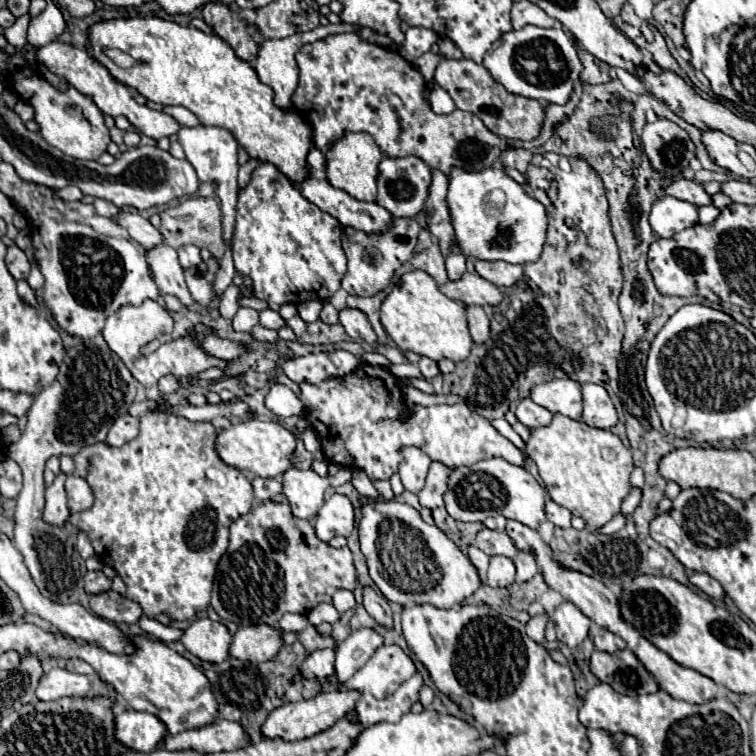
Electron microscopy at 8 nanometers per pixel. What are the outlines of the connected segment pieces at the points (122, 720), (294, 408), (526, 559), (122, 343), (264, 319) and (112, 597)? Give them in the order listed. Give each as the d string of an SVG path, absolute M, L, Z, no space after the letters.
M124 710L116 714L116 738L138 752L152 752L160 748L166 736L166 726L148 712Z
M274 382L266 396L266 408L278 416L302 416L304 404L300 398L286 386Z
M518 552L514 558L516 564L516 582L528 582L528 578L534 578L538 574L536 560L530 552Z
M144 300L140 306L122 306L120 310L116 310L116 314L106 318L106 326L102 330L106 344L120 356L122 362L132 362L138 356L140 348L160 334L172 334L172 316L156 300Z
M264 310L264 312L260 312L260 324L264 326L264 328L272 328L272 330L280 330L286 322L284 322L284 318L276 312L276 310Z
M114 590L90 596L90 610L98 614L100 618L116 622L116 624L120 622L136 624L138 618L142 616L142 610L140 606L136 606L136 602L128 600L126 596L120 596Z

